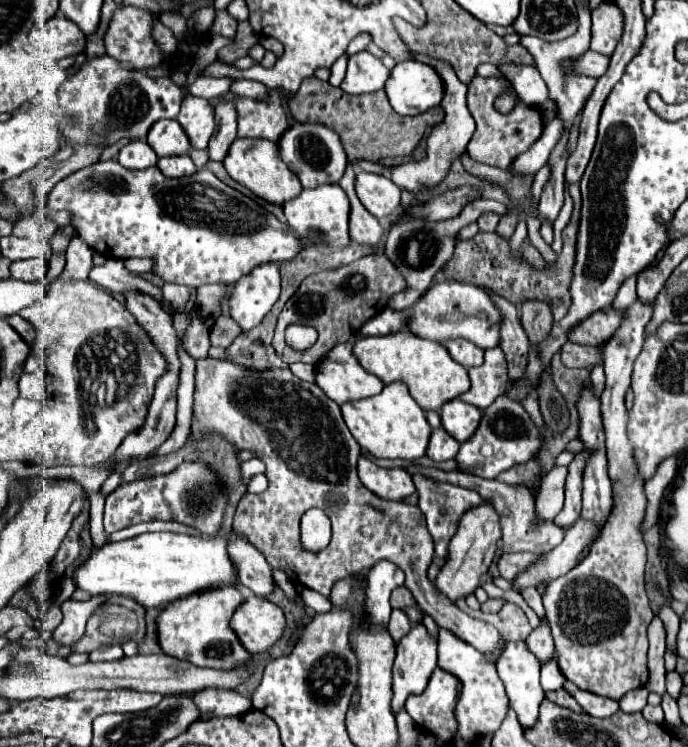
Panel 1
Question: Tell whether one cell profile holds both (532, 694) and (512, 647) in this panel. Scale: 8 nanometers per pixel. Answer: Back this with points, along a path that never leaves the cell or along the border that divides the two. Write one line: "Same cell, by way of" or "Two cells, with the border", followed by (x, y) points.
Same cell, by way of (525, 694)

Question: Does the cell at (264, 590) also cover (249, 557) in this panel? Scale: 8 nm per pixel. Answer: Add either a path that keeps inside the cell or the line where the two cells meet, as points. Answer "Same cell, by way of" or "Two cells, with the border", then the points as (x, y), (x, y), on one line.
Same cell, by way of (250, 571)

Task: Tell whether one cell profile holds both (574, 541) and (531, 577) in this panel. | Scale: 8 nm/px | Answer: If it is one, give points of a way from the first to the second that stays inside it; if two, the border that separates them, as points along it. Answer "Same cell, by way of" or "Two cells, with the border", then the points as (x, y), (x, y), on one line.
Same cell, by way of (556, 562)

